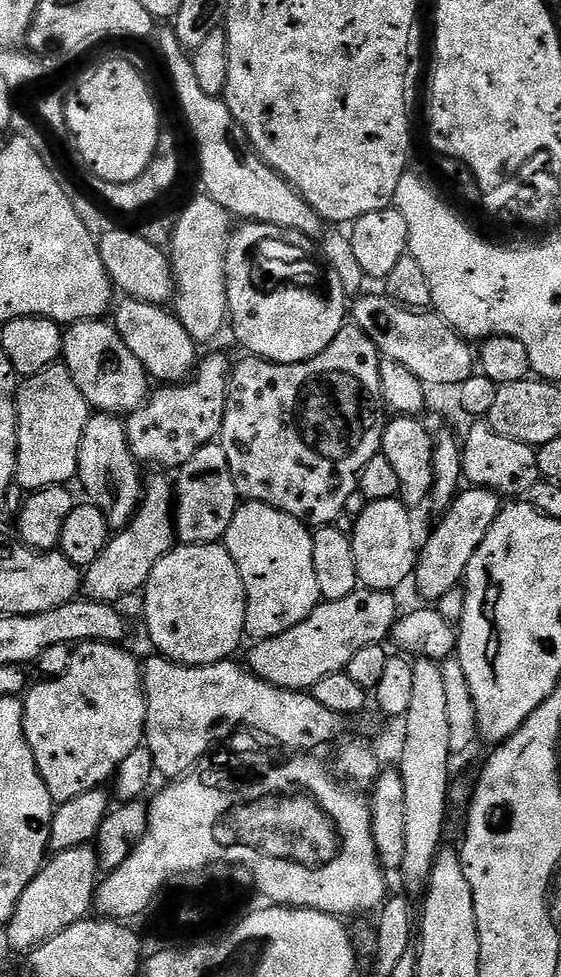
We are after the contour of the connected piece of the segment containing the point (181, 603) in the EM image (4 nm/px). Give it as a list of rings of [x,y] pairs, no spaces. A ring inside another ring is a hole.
[[[223,543],[214,544],[180,544],[173,547],[171,552],[167,552],[158,562],[158,566],[154,566],[154,570],[150,574],[147,584],[142,589],[142,597],[144,596],[144,624],[148,627],[148,636],[152,639],[152,644],[157,653],[172,660],[176,664],[186,664],[188,667],[206,666],[207,664],[217,664],[223,660],[235,657],[236,651],[240,648],[240,643],[246,640],[244,627],[246,626],[246,590],[242,586],[242,574],[238,574],[238,566],[234,562],[234,558],[230,558],[230,554],[224,549]]]

